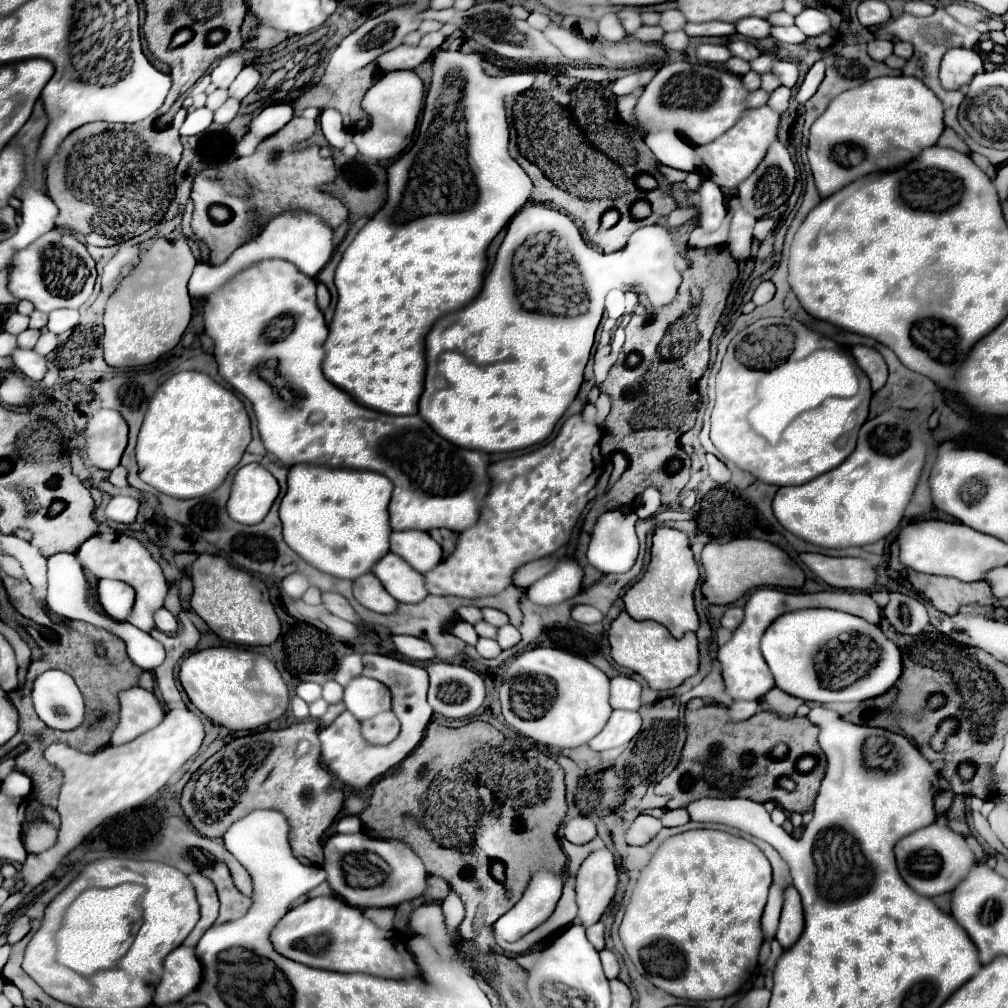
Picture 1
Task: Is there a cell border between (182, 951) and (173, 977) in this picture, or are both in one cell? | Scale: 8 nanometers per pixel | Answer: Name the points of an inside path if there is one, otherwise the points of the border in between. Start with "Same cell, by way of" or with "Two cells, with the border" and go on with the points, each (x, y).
Same cell, by way of (185, 969)

